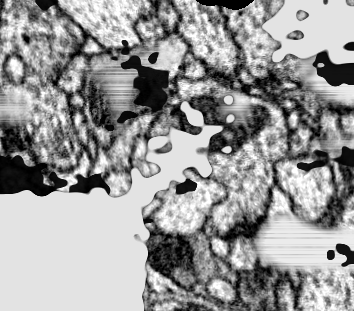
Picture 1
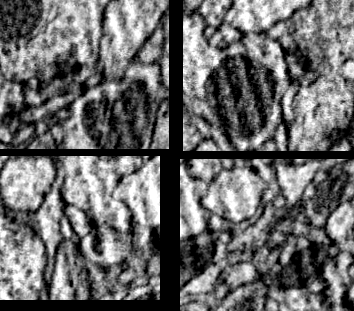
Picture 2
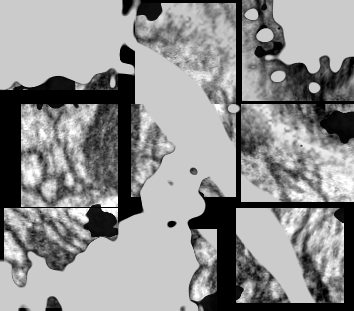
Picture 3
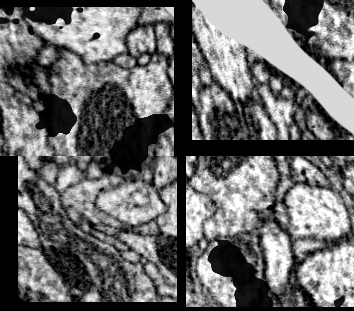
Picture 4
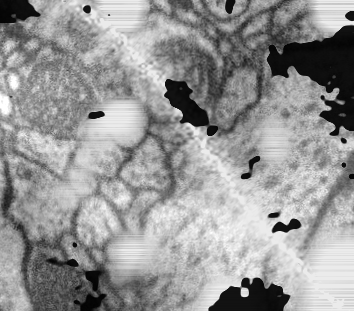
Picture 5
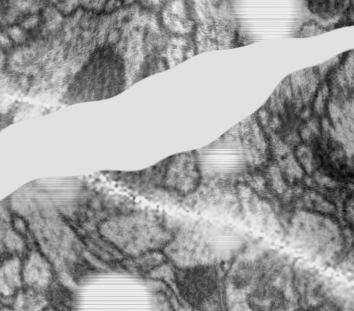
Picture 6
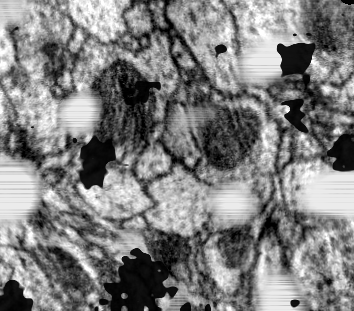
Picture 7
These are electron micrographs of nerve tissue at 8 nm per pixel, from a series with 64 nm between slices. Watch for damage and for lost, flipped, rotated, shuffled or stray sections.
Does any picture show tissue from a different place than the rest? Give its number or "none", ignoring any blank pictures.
5

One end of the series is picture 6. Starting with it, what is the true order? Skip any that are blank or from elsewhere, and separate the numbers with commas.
6, 3, 4, 7, 2, 1

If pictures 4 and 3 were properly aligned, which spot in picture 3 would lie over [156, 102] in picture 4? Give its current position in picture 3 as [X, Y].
[207, 72]

